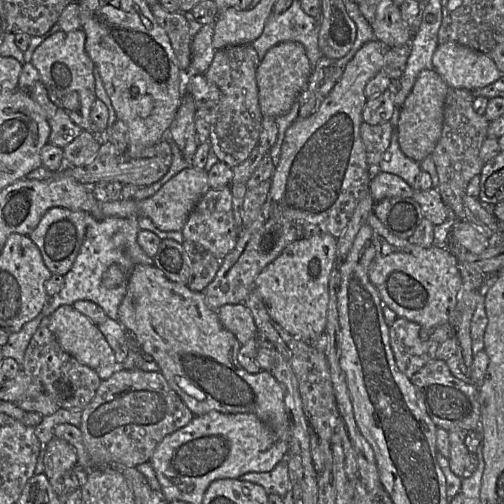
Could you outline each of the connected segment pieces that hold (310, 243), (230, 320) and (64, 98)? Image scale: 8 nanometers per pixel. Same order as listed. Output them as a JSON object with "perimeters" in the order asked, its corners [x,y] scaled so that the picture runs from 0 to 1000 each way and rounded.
{"perimeters":[[[[631,464],[573,484],[508,550],[504,571],[532,623],[579,667],[617,679],[645,659],[653,599],[653,554],[667,516],[669,474]]],[[[484,603],[442,605],[431,621],[442,649],[466,665],[478,687],[514,665],[502,627]]],[[[165,58],[139,63],[117,60],[93,73],[67,101],[62,125],[79,147],[97,196],[123,216],[167,260],[187,262],[179,222],[188,202],[187,125],[169,103],[171,67]]]]}

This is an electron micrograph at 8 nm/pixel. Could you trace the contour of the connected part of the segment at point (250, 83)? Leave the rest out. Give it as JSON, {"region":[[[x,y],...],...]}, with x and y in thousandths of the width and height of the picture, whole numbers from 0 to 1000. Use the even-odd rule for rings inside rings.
{"region":[[[496,89],[452,91],[427,101],[423,121],[403,147],[438,181],[431,208],[417,216],[419,244],[415,282],[435,319],[456,333],[484,321],[512,288],[522,226],[514,208],[510,135],[516,127],[512,105]]]}

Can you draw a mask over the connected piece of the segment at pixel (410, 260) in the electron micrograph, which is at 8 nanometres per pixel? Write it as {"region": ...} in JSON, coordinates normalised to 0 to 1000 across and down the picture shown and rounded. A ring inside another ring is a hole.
{"region":[[[740,421],[728,442],[738,452],[744,488],[744,510],[730,544],[758,599],[790,629],[806,631],[835,649],[881,641],[893,641],[899,649],[901,615],[917,567],[905,510],[885,490],[859,486],[841,492],[784,468]]]}

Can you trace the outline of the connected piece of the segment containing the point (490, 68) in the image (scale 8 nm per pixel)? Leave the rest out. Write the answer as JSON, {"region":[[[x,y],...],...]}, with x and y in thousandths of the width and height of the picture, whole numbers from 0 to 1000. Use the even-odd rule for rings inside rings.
{"region":[[[905,83],[871,89],[857,125],[891,173],[937,183],[980,165],[998,149],[972,113]]]}

